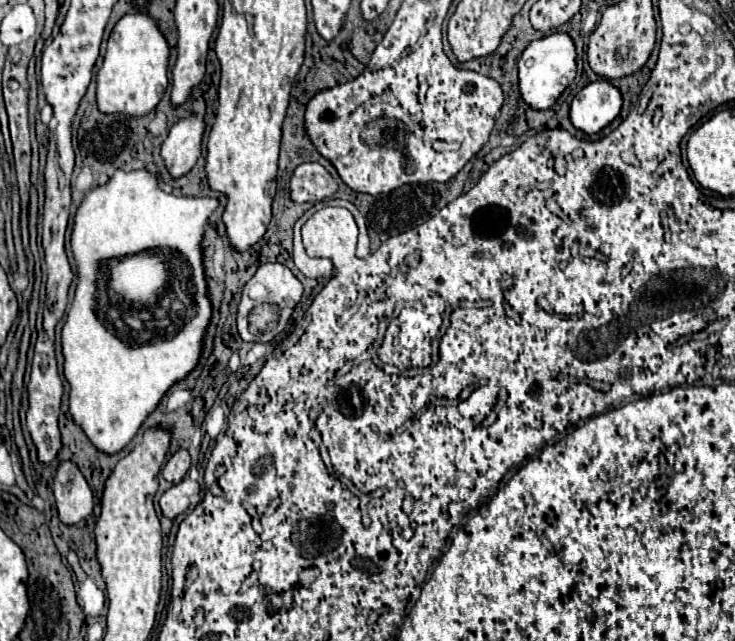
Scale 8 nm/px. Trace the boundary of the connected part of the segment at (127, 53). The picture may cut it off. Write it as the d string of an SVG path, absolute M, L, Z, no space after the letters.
M124 14L110 38L104 64L96 74L98 108L102 112L126 112L130 116L148 114L164 96L168 86L170 46L150 14Z

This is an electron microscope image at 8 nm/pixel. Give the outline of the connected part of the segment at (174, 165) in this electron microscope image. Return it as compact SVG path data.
M190 114L188 118L178 120L170 128L168 138L162 144L162 158L174 178L180 178L190 172L196 160L200 158L204 130L206 122L198 114Z

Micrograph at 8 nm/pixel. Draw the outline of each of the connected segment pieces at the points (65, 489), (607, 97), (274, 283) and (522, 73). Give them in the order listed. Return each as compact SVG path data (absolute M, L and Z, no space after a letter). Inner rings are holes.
M62 462L54 478L54 498L58 518L62 524L72 526L92 514L94 498L88 482L72 462Z
M598 80L584 86L570 104L570 122L586 136L606 128L622 108L622 96L608 80Z
M264 264L248 280L242 290L242 302L238 304L238 332L246 342L270 342L274 340L288 324L296 304L302 298L300 280L284 264Z
M550 34L534 40L518 60L518 88L520 96L532 110L550 110L560 94L572 84L576 76L576 48L568 34Z

